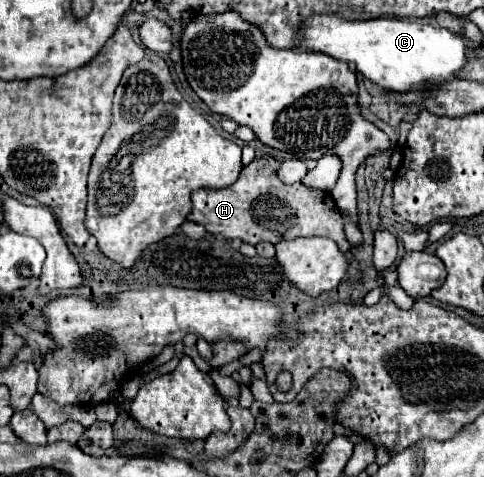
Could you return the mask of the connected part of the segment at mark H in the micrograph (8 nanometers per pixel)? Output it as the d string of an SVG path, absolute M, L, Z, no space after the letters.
M273 157L253 159L247 167L243 167L237 183L231 187L193 191L193 211L187 219L203 225L209 233L219 233L225 239L241 239L249 245L257 245L261 241L275 245L283 239L297 237L331 237L343 253L351 251L343 231L343 217L333 203L331 193L309 189L303 183L281 183L277 177L279 165L281 161Z

